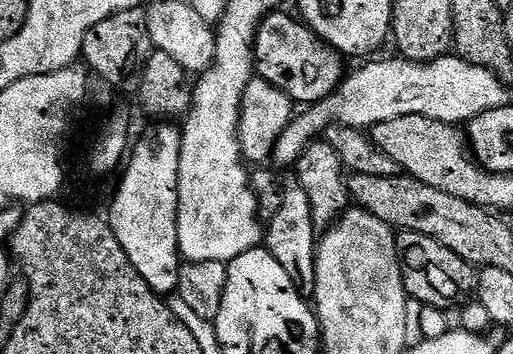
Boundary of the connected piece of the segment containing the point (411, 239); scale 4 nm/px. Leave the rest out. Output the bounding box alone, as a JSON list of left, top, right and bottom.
[396,231,478,309]

